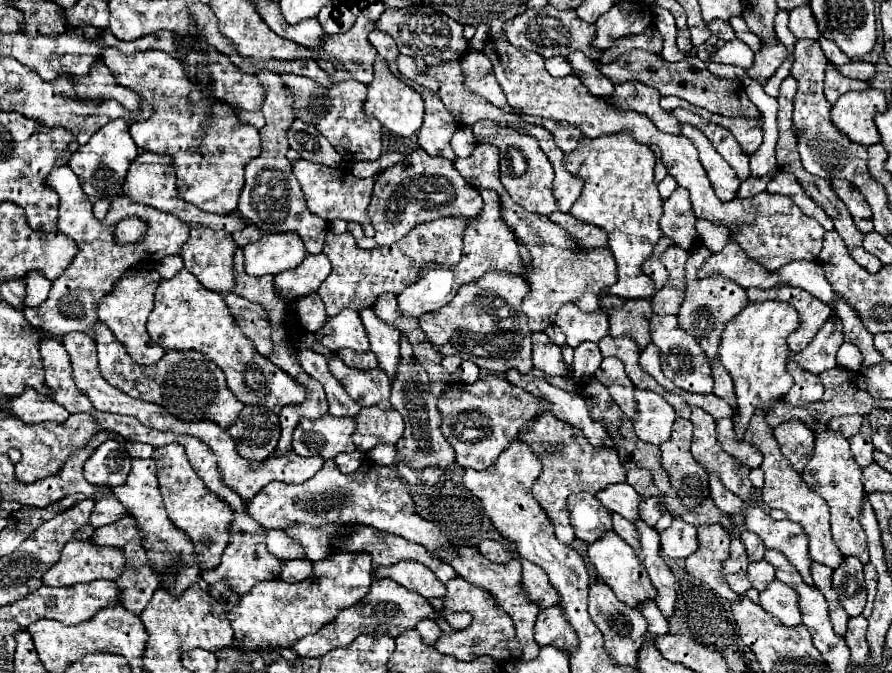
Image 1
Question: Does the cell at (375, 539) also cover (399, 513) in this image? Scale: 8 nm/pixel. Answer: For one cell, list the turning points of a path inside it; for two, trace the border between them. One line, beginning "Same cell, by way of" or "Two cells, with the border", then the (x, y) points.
Two cells, with the border (357, 526), (370, 526), (377, 528), (377, 530), (406, 538), (409, 542), (425, 547), (433, 558), (439, 558)

